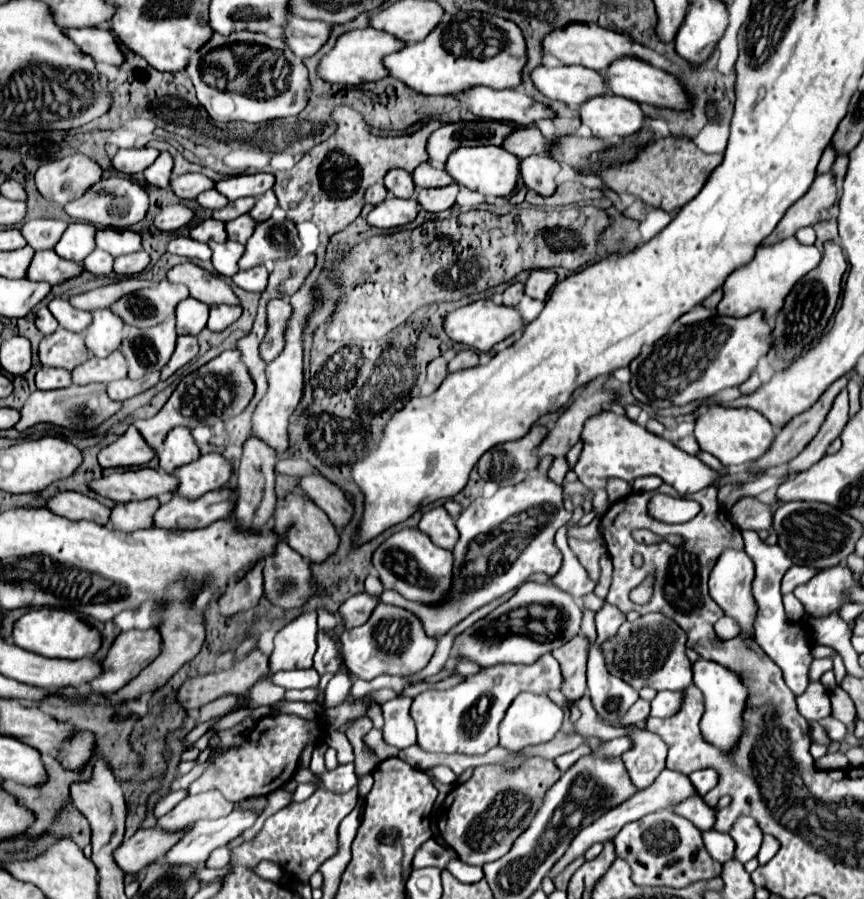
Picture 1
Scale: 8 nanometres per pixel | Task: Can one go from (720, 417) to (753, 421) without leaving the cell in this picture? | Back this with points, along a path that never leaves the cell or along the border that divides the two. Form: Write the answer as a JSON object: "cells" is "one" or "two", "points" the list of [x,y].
{"cells":"one","points":[[737,416]]}

